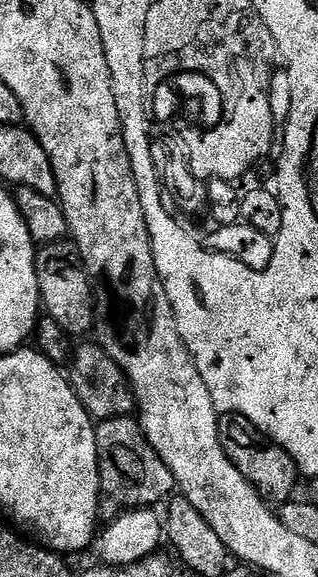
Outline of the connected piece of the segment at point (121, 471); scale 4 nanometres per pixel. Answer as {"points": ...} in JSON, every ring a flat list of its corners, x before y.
{"points":[[132,415,116,416,110,420,100,421,96,425,97,429,97,451,101,456,101,516,113,518,118,514,132,510,134,508,149,508,157,506,160,500,168,501,174,495,175,485,171,470,159,458,159,454,145,437,145,431,141,429,140,423]]}

